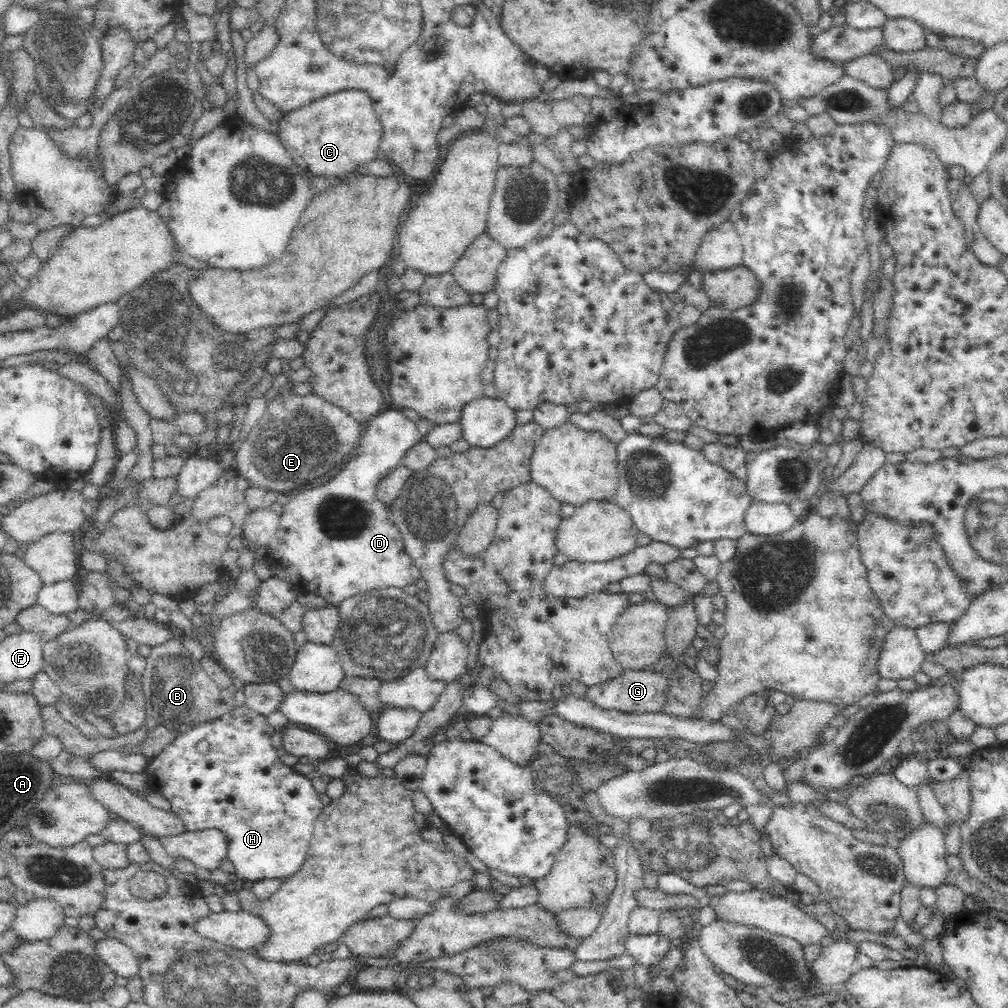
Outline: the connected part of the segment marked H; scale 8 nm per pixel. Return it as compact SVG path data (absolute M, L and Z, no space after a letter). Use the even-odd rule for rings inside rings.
M244 704L240 707L232 708L214 722L206 721L192 728L192 730L178 734L168 746L162 749L162 752L160 752L156 758L150 759L150 763L145 771L148 775L150 789L159 792L170 802L171 807L169 811L182 819L182 825L186 826L186 831L218 829L224 833L228 845L227 859L234 865L237 877L242 880L251 880L252 882L268 878L284 878L285 880L302 868L302 863L306 860L314 834L314 823L325 807L320 801L320 794L316 792L314 785L312 785L313 780L307 777L307 775L298 775L293 767L286 766L286 764L280 762L276 750L270 745L270 736L272 736L276 730L277 729L273 726L266 723L266 717L264 715L260 715L256 713L256 711L248 709ZM200 742L206 742L206 744L208 744L208 751L206 753L198 751L198 744L200 744Z

